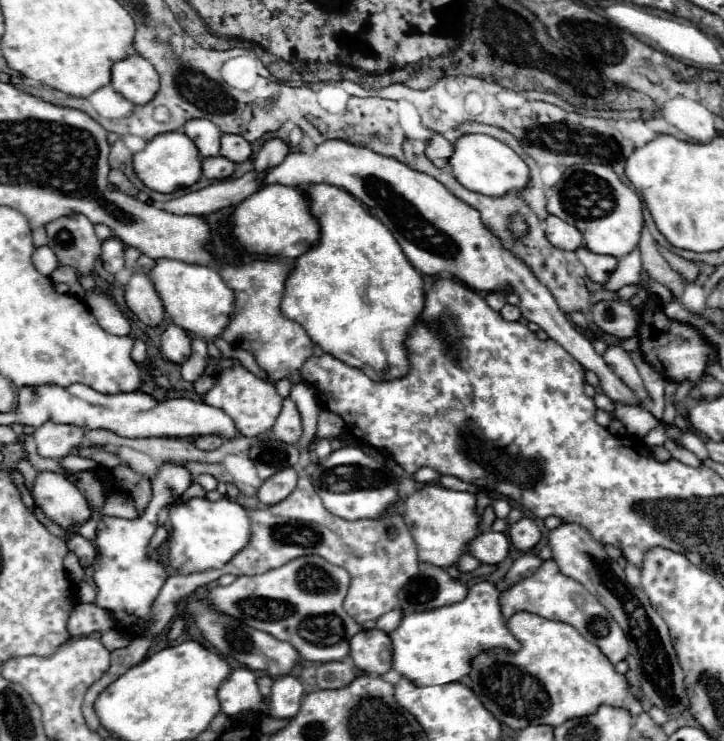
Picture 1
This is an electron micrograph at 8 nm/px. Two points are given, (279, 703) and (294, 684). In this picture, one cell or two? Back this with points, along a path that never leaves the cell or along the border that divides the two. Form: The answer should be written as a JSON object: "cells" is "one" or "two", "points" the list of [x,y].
{"cells":"one","points":[[280,690]]}

